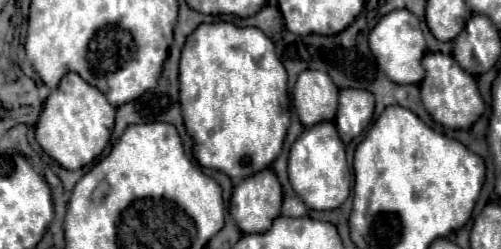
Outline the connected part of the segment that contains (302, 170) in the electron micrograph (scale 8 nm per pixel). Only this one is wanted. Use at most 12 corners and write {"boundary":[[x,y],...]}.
{"boundary":[[334,123],[302,131],[288,175],[310,209],[350,195],[344,143]]}

